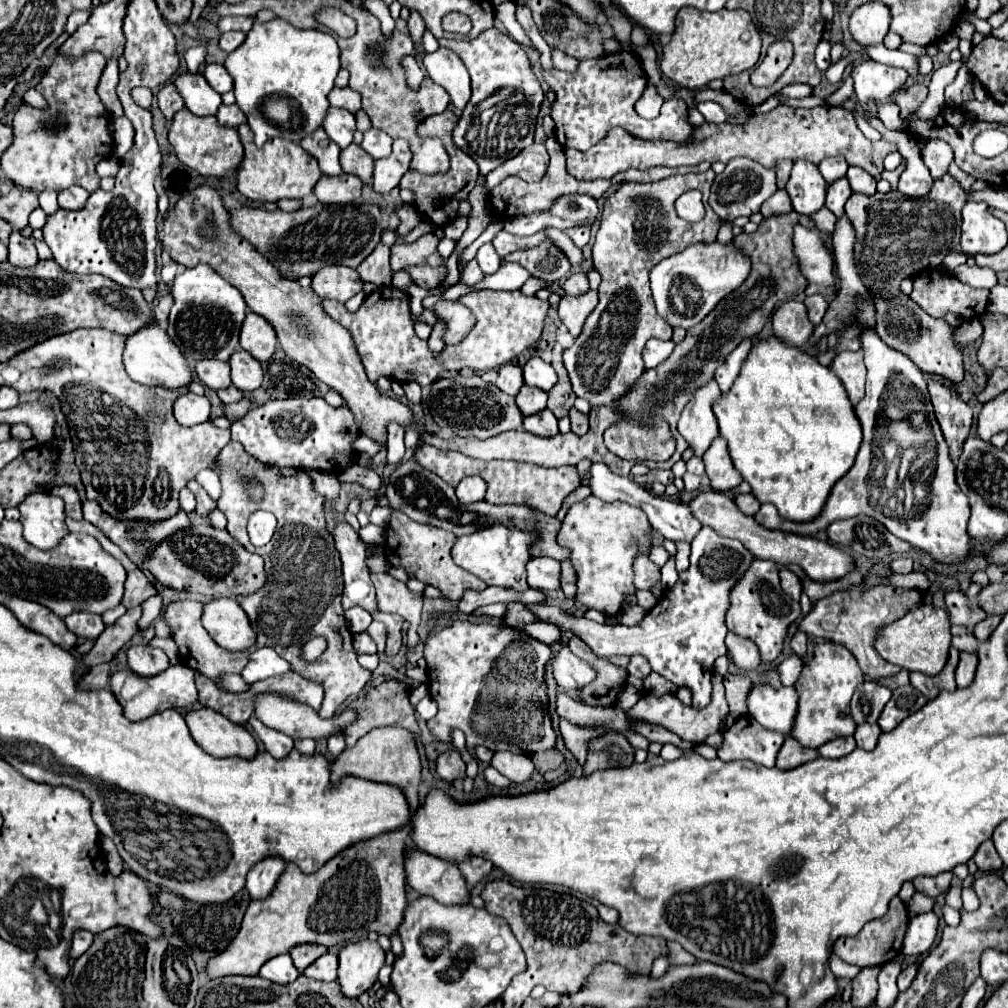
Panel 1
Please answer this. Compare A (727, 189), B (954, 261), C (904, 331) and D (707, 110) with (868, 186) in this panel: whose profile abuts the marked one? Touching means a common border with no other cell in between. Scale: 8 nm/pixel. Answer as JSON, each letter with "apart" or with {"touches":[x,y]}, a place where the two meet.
{"A":{"touches":[753,161]},"B":"apart","C":{"touches":[864,193]},"D":{"touches":[715,122]}}

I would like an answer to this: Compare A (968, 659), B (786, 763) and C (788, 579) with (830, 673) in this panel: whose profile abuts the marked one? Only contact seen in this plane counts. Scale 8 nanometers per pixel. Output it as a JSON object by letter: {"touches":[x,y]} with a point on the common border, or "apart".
{"A":"apart","B":{"touches":[797,741]},"C":"apart"}

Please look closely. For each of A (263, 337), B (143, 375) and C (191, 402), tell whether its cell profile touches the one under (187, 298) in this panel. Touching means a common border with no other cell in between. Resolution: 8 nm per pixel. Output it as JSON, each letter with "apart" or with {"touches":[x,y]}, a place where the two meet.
{"A":{"touches":[240,328]},"B":{"touches":[177,346]},"C":"apart"}

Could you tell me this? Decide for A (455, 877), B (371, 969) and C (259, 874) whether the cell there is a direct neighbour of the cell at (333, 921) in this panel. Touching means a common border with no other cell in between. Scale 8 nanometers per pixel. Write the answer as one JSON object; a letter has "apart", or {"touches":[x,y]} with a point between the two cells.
{"A":{"touches":[404,869]},"B":{"touches":[354,940]},"C":{"touches":[273,886]}}

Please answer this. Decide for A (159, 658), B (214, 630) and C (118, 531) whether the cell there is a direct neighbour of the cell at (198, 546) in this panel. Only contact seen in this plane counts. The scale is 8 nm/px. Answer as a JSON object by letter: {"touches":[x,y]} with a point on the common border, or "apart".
{"A":"apart","B":{"touches":[225,597]},"C":{"touches":[160,541]}}

